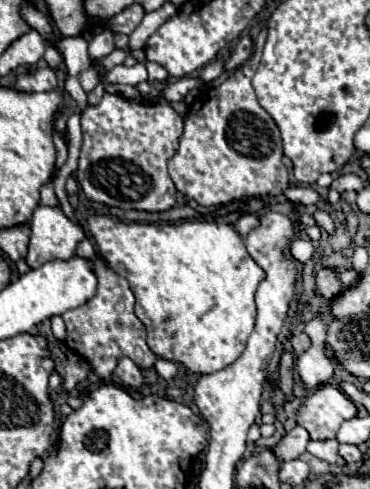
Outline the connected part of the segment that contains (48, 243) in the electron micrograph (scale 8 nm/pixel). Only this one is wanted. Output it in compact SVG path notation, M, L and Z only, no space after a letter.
M38 206L30 220L32 236L26 262L38 268L54 258L70 258L86 238L84 228L70 220L60 206Z

